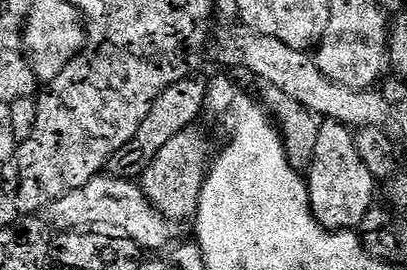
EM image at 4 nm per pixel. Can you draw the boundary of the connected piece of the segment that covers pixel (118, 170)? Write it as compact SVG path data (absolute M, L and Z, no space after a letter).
M190 77L171 85L151 105L151 113L147 113L147 121L139 125L139 133L123 149L119 149L109 158L108 174L113 175L116 179L132 179L145 174L146 169L155 161L159 149L171 141L171 137L179 137L181 131L190 130L193 123L201 115L201 110L207 107L207 87L204 82L200 83L197 77Z

